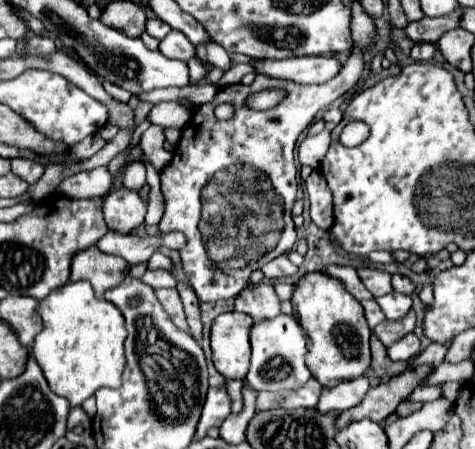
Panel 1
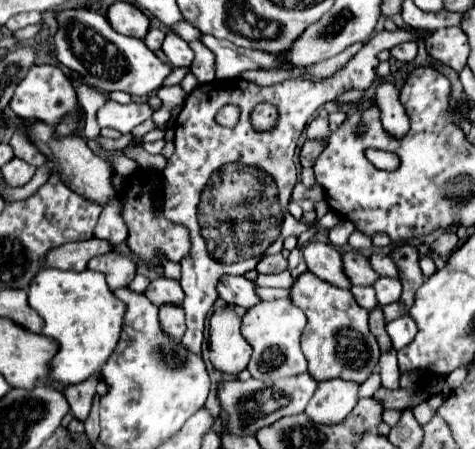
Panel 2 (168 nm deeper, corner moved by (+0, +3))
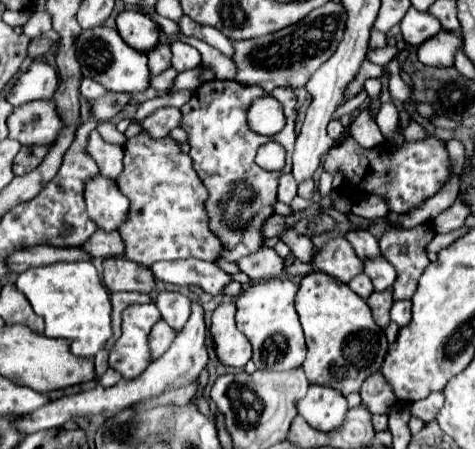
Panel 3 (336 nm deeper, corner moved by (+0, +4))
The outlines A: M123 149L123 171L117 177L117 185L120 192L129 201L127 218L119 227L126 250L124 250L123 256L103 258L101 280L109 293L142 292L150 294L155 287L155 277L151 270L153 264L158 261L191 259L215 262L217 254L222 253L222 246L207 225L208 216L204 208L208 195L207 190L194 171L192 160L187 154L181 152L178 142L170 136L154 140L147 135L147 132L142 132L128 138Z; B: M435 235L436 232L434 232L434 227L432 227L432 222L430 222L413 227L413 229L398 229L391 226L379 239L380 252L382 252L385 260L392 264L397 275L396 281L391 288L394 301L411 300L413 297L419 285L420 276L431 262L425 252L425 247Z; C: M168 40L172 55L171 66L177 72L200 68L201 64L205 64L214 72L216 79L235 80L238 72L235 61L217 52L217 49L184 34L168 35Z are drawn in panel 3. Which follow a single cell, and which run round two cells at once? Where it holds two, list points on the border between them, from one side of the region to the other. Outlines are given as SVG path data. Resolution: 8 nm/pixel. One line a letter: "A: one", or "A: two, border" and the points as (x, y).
A: two, border (122, 256), (136, 263), (150, 268)
B: one
C: two, border (170, 42), (181, 40), (193, 46), (200, 55), (201, 63)

